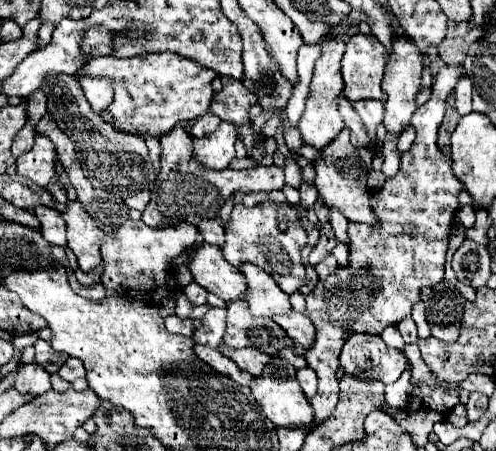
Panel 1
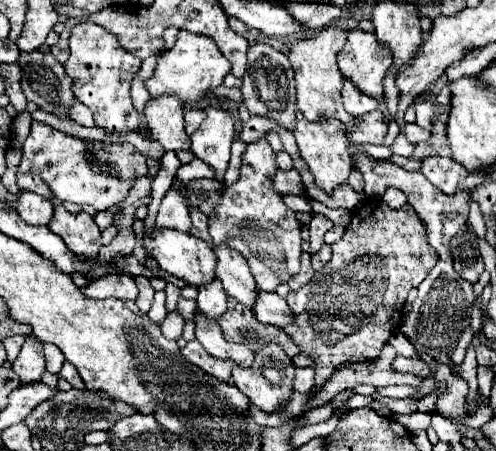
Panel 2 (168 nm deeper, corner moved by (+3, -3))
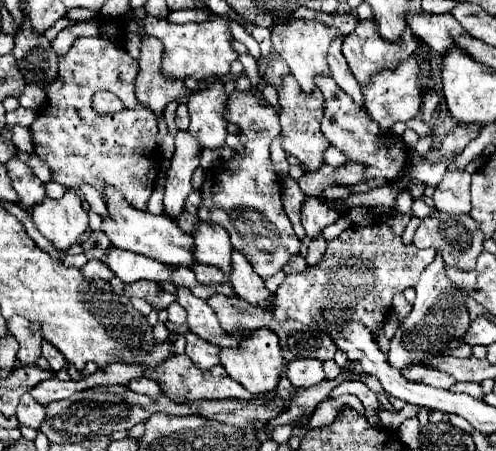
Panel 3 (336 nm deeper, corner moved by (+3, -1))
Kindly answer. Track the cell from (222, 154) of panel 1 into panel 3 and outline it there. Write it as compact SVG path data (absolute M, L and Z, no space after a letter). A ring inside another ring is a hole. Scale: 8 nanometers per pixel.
M212 82L202 90L196 90L188 96L190 128L204 148L216 148L226 142L226 120L224 120L224 102L226 102L224 84Z

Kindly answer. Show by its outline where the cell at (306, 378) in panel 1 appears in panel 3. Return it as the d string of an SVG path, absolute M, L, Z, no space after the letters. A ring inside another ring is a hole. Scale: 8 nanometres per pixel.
M302 358L302 360L292 360L288 364L288 378L296 388L308 388L326 378L322 370L322 360L312 360L312 358Z

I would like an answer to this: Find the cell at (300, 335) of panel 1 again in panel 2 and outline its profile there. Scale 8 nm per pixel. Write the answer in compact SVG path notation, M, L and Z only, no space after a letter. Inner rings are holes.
M260 290L258 304L254 304L252 312L256 314L258 322L278 326L278 328L286 328L288 324L294 322L294 314L288 308L286 300L282 300L278 294L272 294L272 292Z

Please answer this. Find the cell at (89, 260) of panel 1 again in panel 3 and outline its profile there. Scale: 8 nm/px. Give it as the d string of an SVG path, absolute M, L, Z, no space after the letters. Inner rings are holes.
M66 190L58 200L44 196L32 206L32 220L42 236L54 242L54 246L66 252L88 228L88 214L82 206L76 190Z

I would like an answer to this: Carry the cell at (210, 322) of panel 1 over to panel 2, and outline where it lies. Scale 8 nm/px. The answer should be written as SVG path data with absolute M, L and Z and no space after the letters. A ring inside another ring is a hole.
M214 280L214 284L210 284L210 288L198 290L198 298L196 298L198 312L204 318L218 320L226 312L226 300L228 300L228 296L226 296L222 284L218 284L218 280Z

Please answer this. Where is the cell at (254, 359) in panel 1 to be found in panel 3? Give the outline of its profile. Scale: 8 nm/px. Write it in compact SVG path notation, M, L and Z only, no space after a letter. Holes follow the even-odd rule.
M182 286L176 288L176 300L188 312L188 328L192 334L196 334L208 342L214 342L220 348L238 346L238 342L220 328L220 322L218 322L216 314L212 312L212 308L206 304L206 300L192 296L192 292Z

